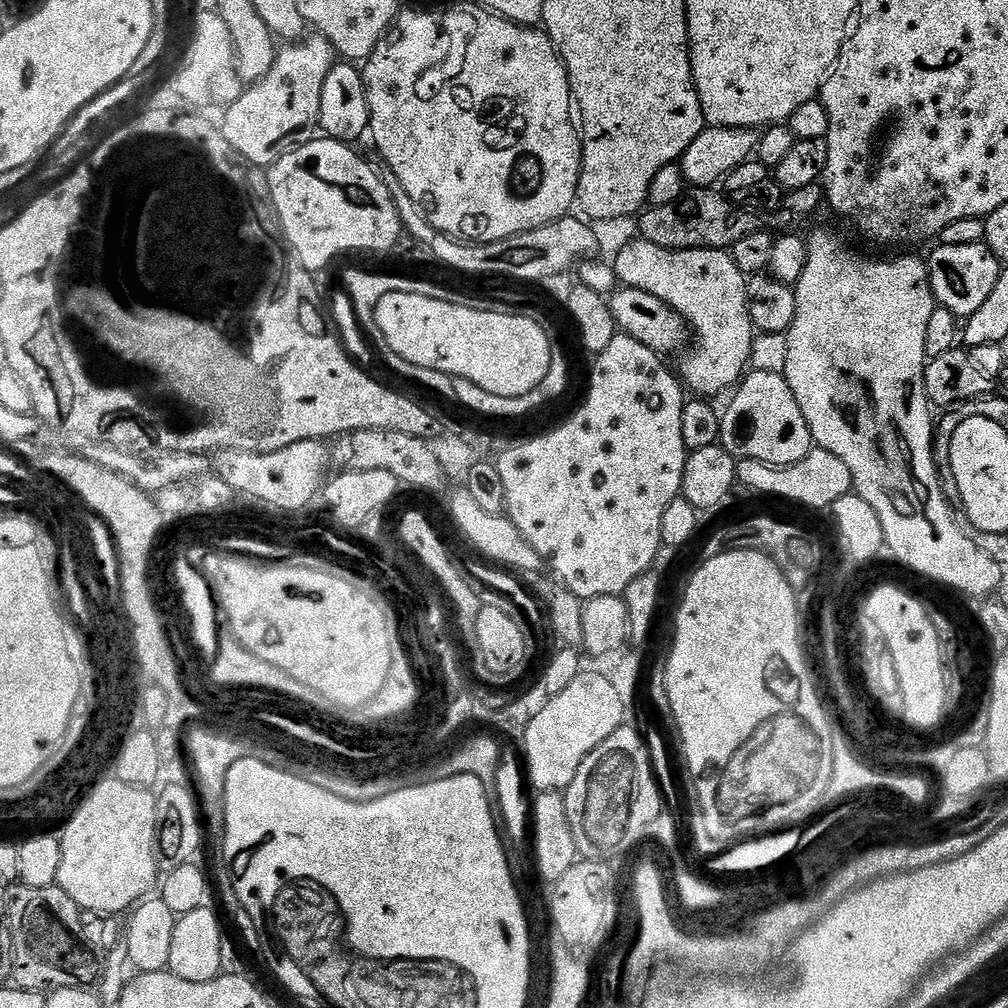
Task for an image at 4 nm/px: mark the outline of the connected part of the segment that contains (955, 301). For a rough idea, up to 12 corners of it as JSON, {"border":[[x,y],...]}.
{"border":[[987,243],[936,246],[928,281],[941,308],[973,316],[1002,265]]}

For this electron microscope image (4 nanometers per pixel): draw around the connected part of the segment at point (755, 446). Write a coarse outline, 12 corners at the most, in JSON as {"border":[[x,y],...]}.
{"border":[[749,371],[720,417],[737,461],[786,468],[812,451],[783,375]]}

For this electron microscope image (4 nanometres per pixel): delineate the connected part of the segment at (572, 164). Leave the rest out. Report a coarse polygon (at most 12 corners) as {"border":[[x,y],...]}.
{"border":[[401,11],[370,137],[438,231],[573,211],[584,145],[548,33]]}

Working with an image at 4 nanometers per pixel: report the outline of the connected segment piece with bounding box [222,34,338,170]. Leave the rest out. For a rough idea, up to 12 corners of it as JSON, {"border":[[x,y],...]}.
{"border":[[319,34],[288,42],[227,105],[226,142],[264,170],[309,144],[337,63]]}

